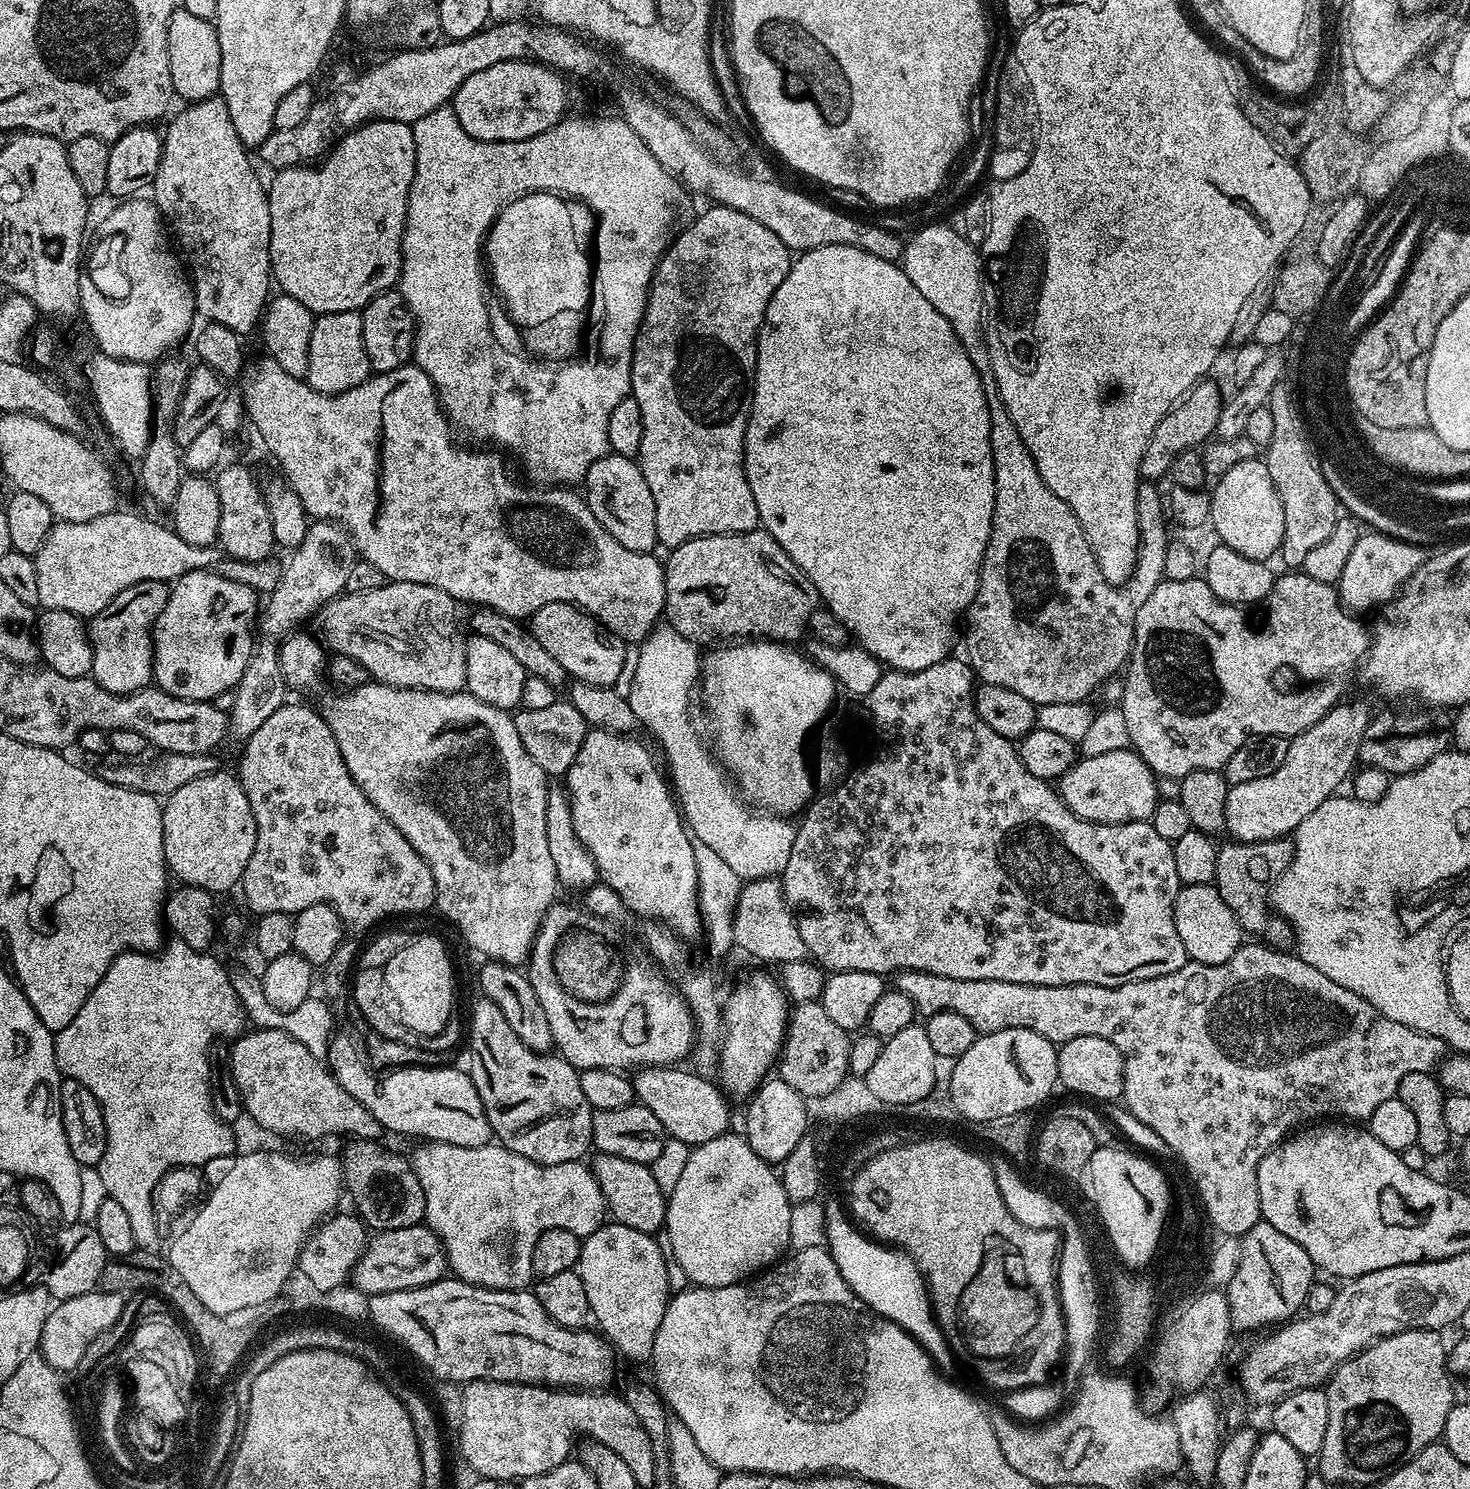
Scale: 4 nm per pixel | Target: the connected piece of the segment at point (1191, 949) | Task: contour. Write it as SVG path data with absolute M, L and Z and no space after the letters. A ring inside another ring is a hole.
M1186 884L1181 887L1174 906L1174 926L1178 926L1178 938L1182 938L1182 946L1186 946L1189 961L1197 964L1226 962L1226 958L1233 956L1242 943L1240 924L1212 884Z

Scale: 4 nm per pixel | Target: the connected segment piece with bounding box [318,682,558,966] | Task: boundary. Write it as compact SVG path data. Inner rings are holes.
M360 682L355 688L333 693L333 696L326 697L318 704L319 714L326 726L330 726L330 734L334 734L338 750L346 762L346 770L350 770L356 785L430 866L436 887L435 907L440 908L441 914L460 931L461 938L474 951L481 952L484 958L498 964L523 965L531 953L542 918L557 903L558 881L554 862L550 859L550 845L546 842L546 794L550 787L550 777L544 773L542 766L538 766L538 762L534 762L534 758L530 758L530 754L526 754L522 738L518 738L515 719L505 709L490 706L466 690L432 692L430 689L396 688L377 682Z

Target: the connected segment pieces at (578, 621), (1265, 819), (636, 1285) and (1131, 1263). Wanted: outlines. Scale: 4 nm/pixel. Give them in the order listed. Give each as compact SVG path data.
M550 602L550 606L542 606L542 610L538 610L530 618L530 631L534 634L534 638L538 638L538 642L542 642L542 646L546 646L546 650L553 656L564 669L568 671L569 677L573 681L581 684L593 684L594 686L602 686L607 688L615 685L616 679L620 675L625 675L626 664L624 668L624 648L625 641L616 639L595 616L592 616L582 608L576 607L575 604L563 604L562 602Z
M1362 701L1353 704L1341 702L1331 708L1314 726L1289 739L1286 756L1278 770L1253 781L1233 784L1229 787L1226 810L1224 811L1225 829L1235 841L1254 844L1262 841L1277 840L1291 835L1304 821L1307 815L1318 810L1322 802L1341 791L1340 783L1347 781L1357 767L1360 755L1358 746L1362 746L1362 734L1366 734L1366 726L1372 721L1373 709L1368 709Z
M616 1221L606 1222L594 1234L581 1241L576 1271L582 1278L586 1291L589 1313L598 1322L599 1331L617 1350L617 1353L634 1362L649 1361L653 1354L654 1338L668 1309L672 1291L669 1286L669 1261L664 1249L651 1234L622 1226Z
M1098 1146L1088 1162L1086 1179L1092 1183L1092 1196L1098 1219L1105 1223L1108 1237L1120 1248L1125 1266L1144 1270L1160 1248L1164 1219L1170 1216L1170 1194L1164 1176L1144 1156L1115 1146Z

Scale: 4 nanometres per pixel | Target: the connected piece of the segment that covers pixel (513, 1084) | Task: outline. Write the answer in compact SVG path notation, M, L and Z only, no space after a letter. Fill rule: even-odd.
M480 998L473 1006L472 1021L466 1024L466 1044L467 1040L468 1048L472 1051L472 1065L467 1065L466 1071L478 1090L478 1098L482 1098L482 1106L486 1110L493 1137L504 1147L514 1150L514 1154L522 1154L522 1158L530 1158L539 1164L557 1164L587 1157L593 1147L594 1111L593 1105L588 1105L588 1096L596 1099L595 1107L599 1110L618 1110L622 1106L630 1106L636 1100L631 1079L623 1071L615 1068L583 1069L583 1088L580 1085L581 1073L563 1056L530 1050L530 1046L526 1046L522 1038L518 1038L518 1034L510 1030L510 1022L506 1022L502 1010L498 1010L493 1000Z

